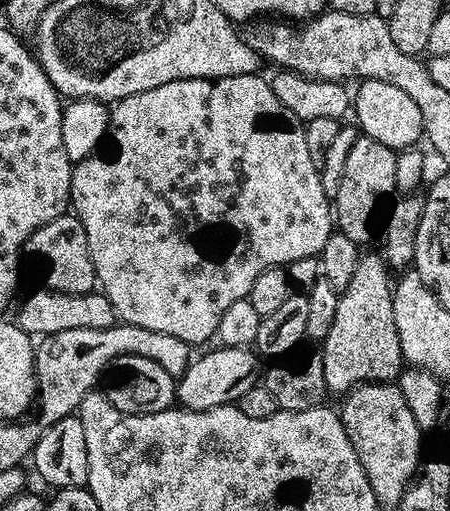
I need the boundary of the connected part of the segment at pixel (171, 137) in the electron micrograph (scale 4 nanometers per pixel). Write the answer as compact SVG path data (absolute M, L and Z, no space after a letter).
M254 74L251 76L228 76L218 80L180 80L179 82L167 82L167 86L155 86L155 90L143 90L139 94L131 94L127 98L116 101L109 108L109 130L103 147L87 159L78 160L74 163L69 202L72 211L83 222L83 230L87 234L87 250L91 254L91 262L95 266L100 291L105 293L105 297L109 299L111 306L117 311L118 321L143 326L143 330L160 330L163 334L175 334L175 338L183 338L183 342L187 342L191 346L197 346L204 340L212 341L217 334L219 318L223 318L224 312L234 302L239 302L248 297L251 285L255 282L255 278L259 278L259 274L263 274L263 270L288 266L291 262L299 262L299 258L320 257L323 246L327 246L327 238L335 230L333 216L329 213L331 200L324 194L319 166L315 162L311 162L311 154L307 151L305 125L298 116L291 114L291 110L287 110L287 106L283 106L283 102L279 102L279 98L275 98L272 83L266 77L264 80L263 77L264 75Z

